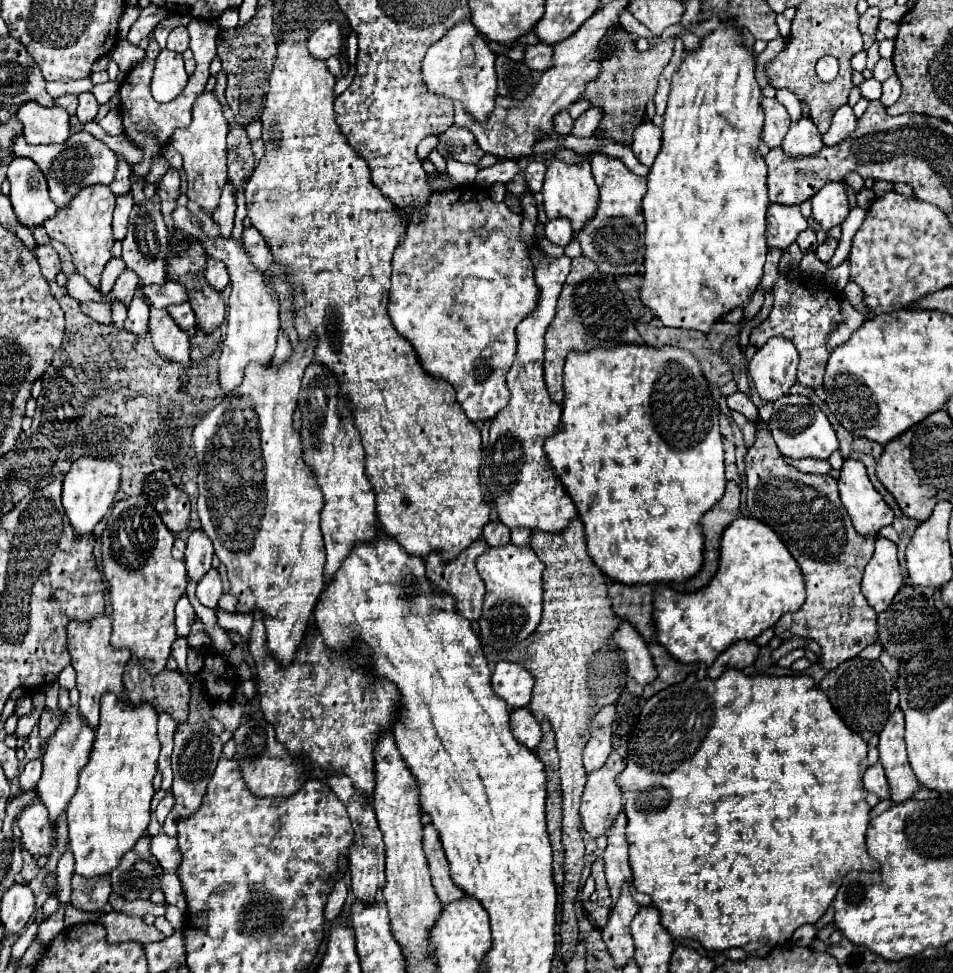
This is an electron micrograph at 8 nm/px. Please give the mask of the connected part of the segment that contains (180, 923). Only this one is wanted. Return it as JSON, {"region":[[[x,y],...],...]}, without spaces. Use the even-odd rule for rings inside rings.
{"region":[[[167,905],[165,917],[174,929],[182,929],[186,923],[185,912],[181,911],[176,906]]]}

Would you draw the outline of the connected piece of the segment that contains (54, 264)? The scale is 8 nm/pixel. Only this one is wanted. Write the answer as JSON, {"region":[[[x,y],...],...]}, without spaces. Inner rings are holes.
{"region":[[[48,244],[48,246],[38,246],[36,248],[36,258],[40,262],[40,268],[42,268],[42,274],[48,282],[52,282],[56,278],[56,274],[60,272],[60,260],[58,260],[58,254],[56,250]]]}

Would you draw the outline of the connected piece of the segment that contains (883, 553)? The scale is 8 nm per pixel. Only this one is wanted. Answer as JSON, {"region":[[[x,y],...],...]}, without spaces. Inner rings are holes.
{"region":[[[876,538],[876,552],[868,562],[862,578],[862,594],[868,604],[880,614],[888,610],[898,590],[904,586],[896,544],[886,538]]]}

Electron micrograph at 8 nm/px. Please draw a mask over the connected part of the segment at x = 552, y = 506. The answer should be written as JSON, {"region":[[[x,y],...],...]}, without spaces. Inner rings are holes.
{"region":[[[526,192],[520,198],[522,206],[522,242],[528,246],[532,264],[534,264],[534,274],[536,274],[536,286],[540,290],[538,304],[534,312],[530,312],[516,328],[518,336],[518,352],[512,368],[508,370],[506,382],[510,388],[510,404],[498,412],[498,416],[492,420],[490,426],[490,440],[488,446],[484,448],[484,474],[482,478],[486,480],[486,486],[490,490],[490,496],[496,504],[500,520],[510,528],[530,528],[530,530],[542,530],[542,532],[560,532],[566,528],[570,520],[574,520],[576,506],[568,492],[564,490],[564,484],[560,482],[558,474],[552,470],[546,452],[544,452],[544,440],[552,436],[556,426],[560,424],[560,414],[562,408],[556,404],[544,382],[544,332],[550,326],[554,312],[556,312],[556,300],[560,296],[560,290],[564,286],[564,280],[570,272],[570,258],[560,256],[560,258],[550,258],[538,244],[536,238],[536,200],[530,192]]]}

